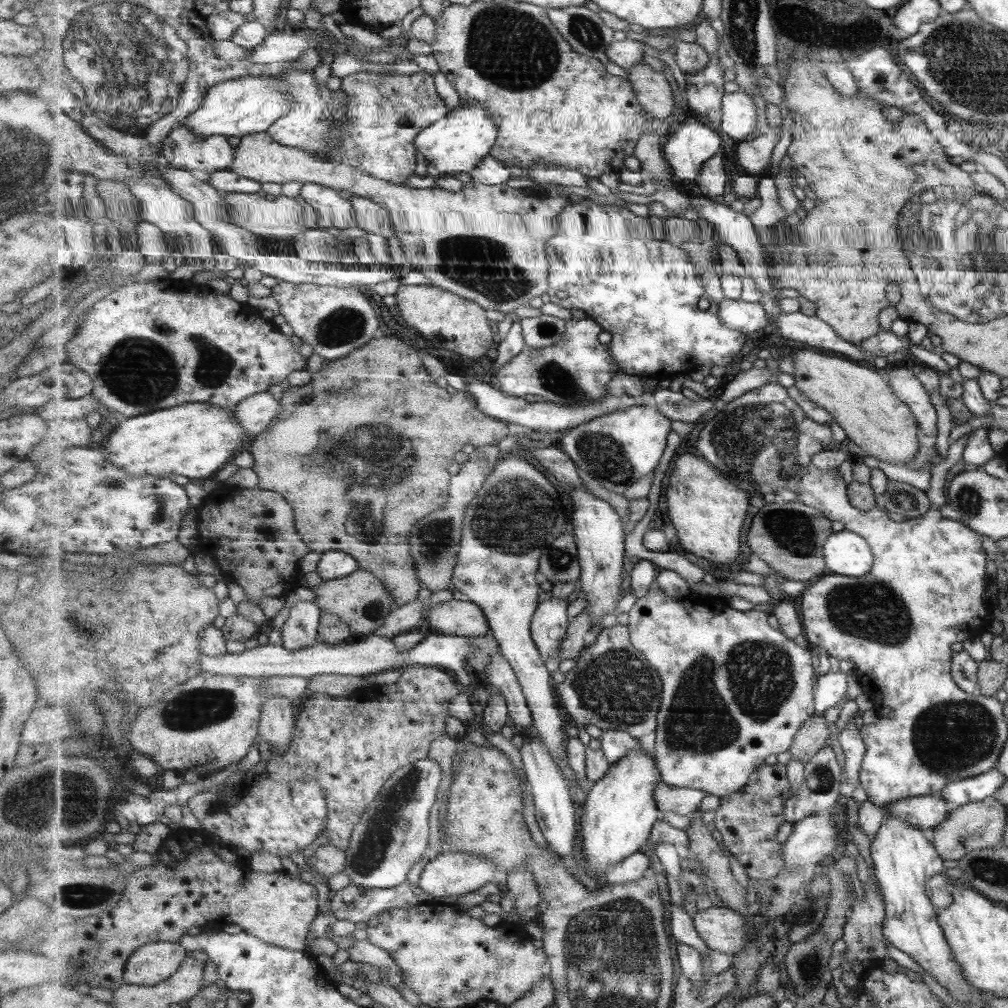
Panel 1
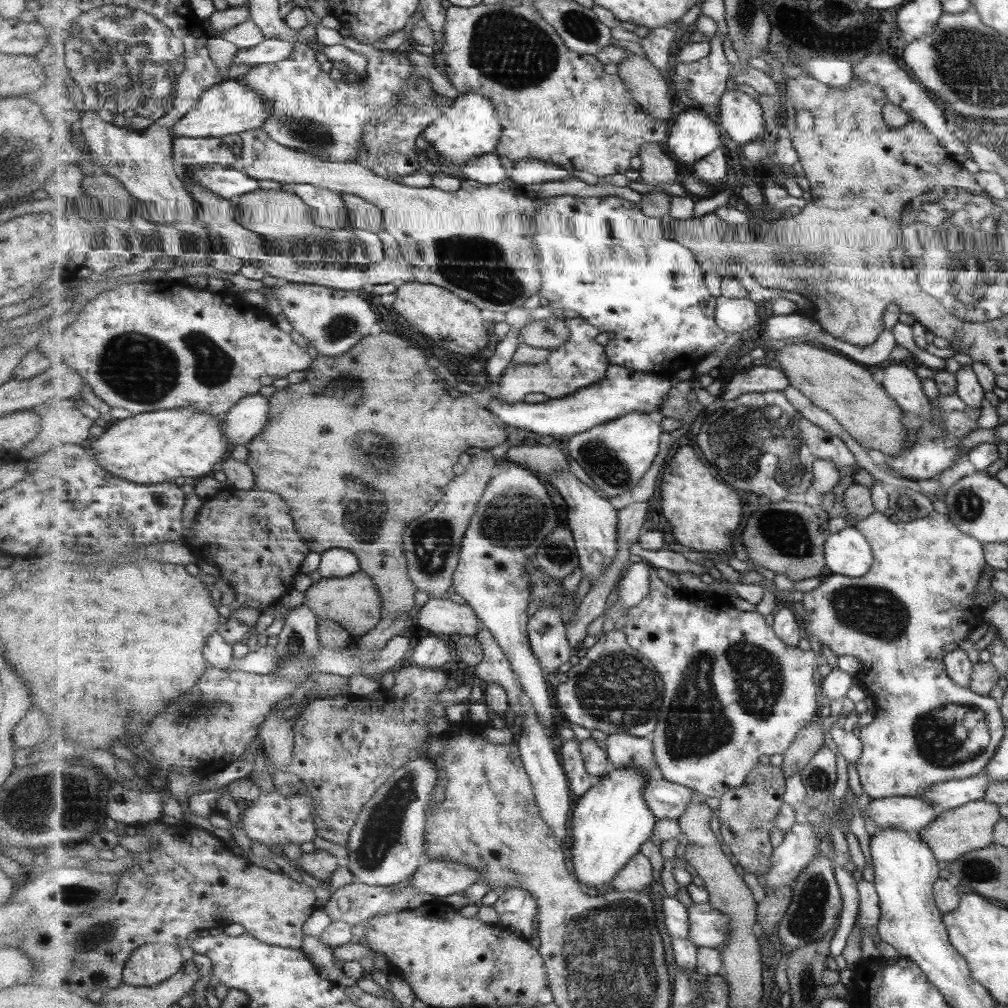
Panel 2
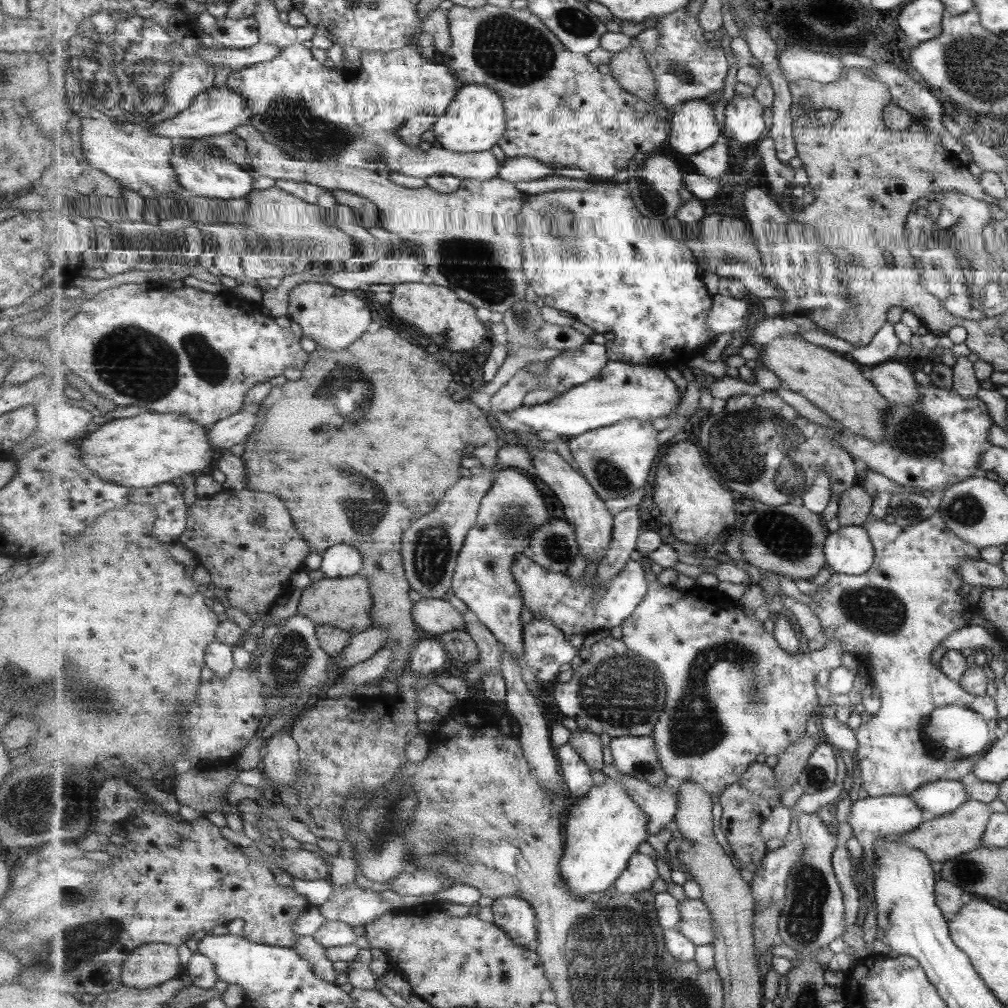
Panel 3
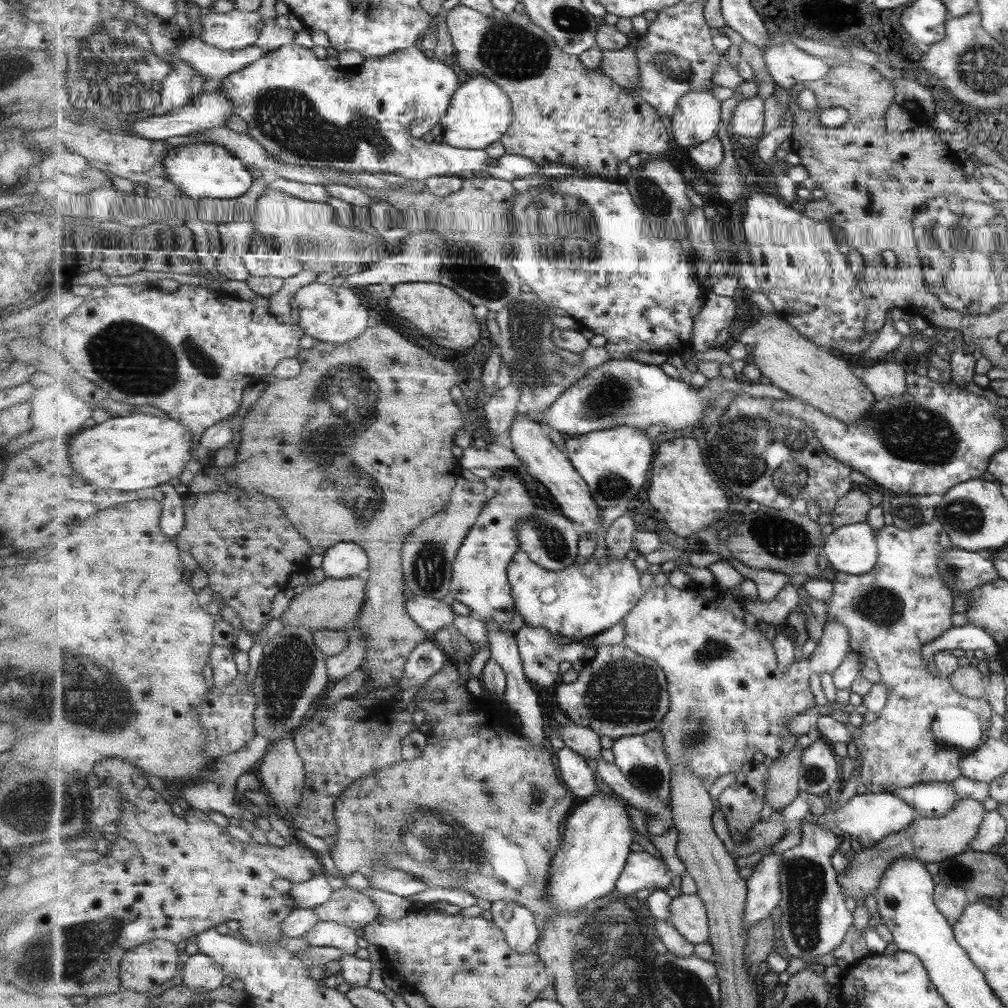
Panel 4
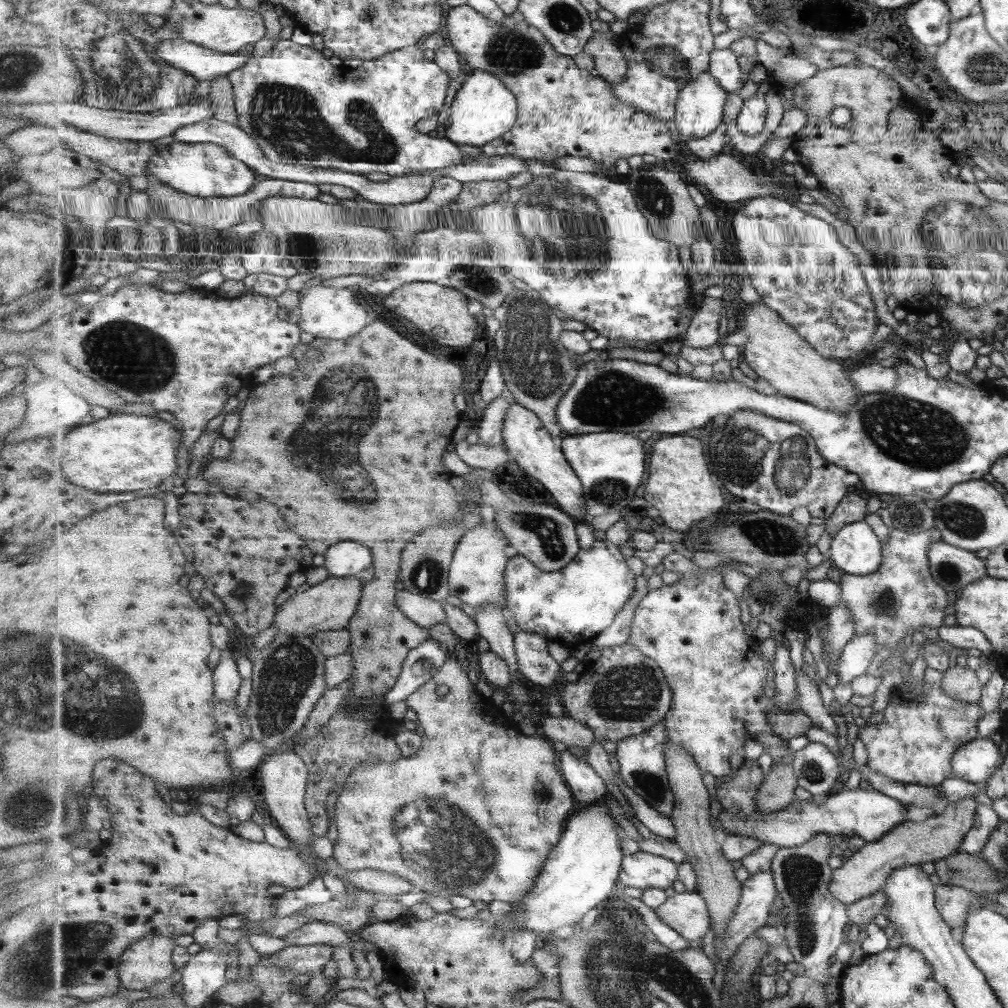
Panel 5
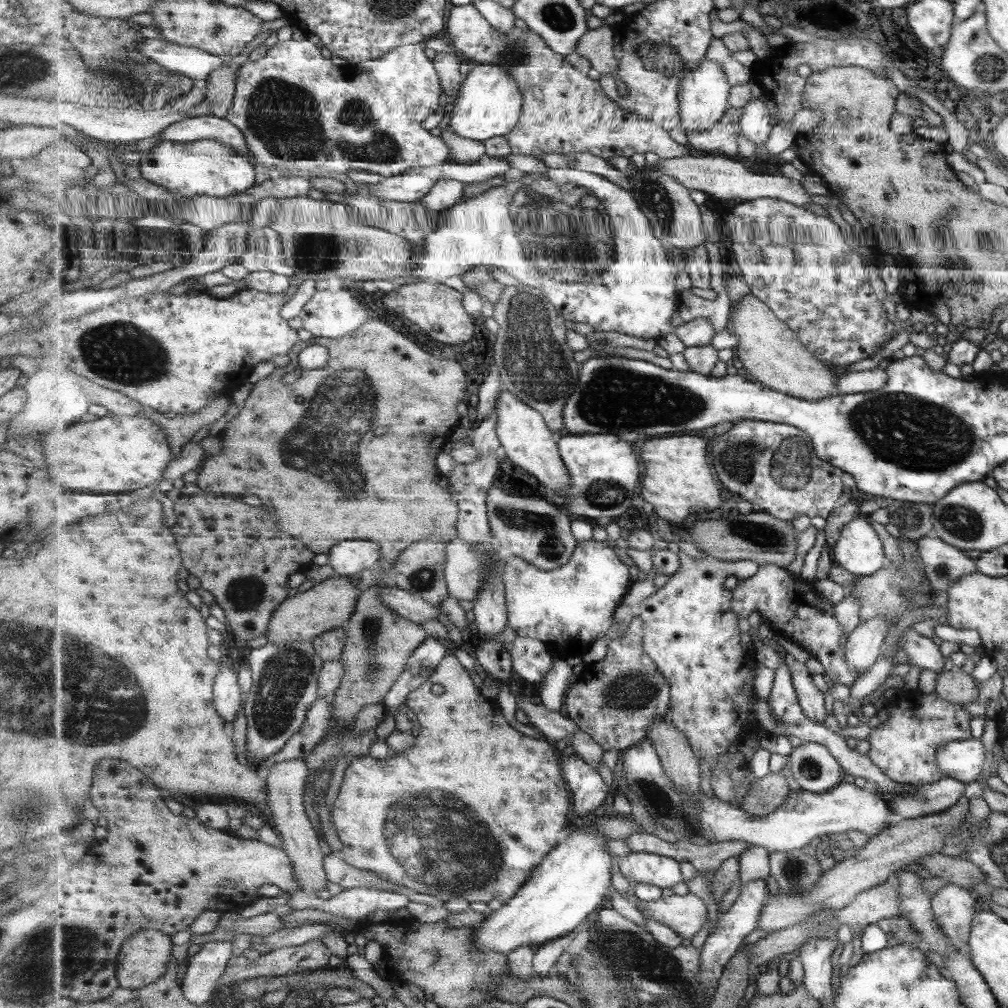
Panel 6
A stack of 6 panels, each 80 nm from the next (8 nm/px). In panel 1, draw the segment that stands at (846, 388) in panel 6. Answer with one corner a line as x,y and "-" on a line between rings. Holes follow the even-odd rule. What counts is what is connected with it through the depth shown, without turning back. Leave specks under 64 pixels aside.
891,365
888,382
901,402
905,402
919,426
919,444
933,446
936,436
935,409
929,403
929,395
915,375
906,367

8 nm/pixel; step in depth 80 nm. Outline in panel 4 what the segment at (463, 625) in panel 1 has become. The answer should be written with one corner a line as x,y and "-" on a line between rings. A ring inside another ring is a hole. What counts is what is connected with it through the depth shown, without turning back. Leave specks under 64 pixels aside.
407,595
406,609
411,618
431,636
439,628
447,624
454,624
455,613
451,607
436,598
421,595
413,595
408,598

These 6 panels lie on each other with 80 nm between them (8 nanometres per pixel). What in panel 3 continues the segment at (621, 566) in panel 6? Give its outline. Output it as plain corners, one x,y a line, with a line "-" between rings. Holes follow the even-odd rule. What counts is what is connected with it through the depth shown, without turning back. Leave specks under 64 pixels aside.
521,553
512,566
516,582
520,585
520,593
524,598
524,605
530,610
534,620
548,618
552,620
568,637
570,634
589,634
595,630
611,629
622,626
644,601
648,593
645,580
645,570
639,561
629,560
625,568
614,576
601,590
596,593
598,572
590,583
581,578
570,577
568,571
554,573
544,566
537,564
529,553

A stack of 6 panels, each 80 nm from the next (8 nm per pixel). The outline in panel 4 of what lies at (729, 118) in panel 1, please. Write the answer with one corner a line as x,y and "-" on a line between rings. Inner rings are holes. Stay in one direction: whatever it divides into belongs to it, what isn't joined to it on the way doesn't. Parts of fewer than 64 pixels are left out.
761,96
743,99
732,120
735,134
745,138
758,138
767,124
767,100

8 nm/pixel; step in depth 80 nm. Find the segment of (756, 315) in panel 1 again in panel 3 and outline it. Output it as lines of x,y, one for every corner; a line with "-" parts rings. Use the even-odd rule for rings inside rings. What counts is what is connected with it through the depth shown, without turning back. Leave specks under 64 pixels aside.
716,293
712,295
713,306
708,314
708,332
717,337
725,332
735,332
747,322
749,304
745,299
731,298

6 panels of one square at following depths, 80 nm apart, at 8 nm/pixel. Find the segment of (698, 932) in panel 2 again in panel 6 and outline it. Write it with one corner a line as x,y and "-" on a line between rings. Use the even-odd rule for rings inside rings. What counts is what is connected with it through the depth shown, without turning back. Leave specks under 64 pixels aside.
687,893
662,896
654,901
644,901
637,897
631,899
646,920
656,920
672,927
682,938
691,939
708,922
707,906
705,902

